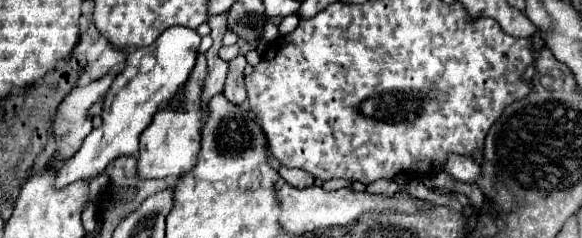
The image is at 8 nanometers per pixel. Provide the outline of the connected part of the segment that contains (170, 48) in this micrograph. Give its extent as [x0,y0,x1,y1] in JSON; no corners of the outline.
[56,27,200,187]

